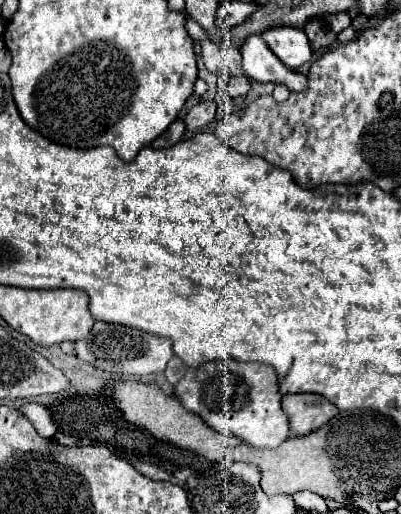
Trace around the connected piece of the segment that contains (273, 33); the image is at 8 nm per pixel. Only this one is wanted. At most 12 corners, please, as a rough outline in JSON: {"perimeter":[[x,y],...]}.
{"perimeter":[[281,25],[261,37],[289,69],[311,61],[303,29]]}

